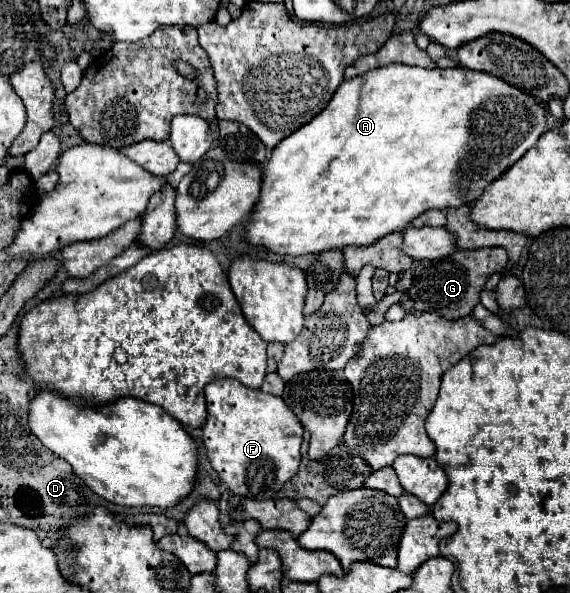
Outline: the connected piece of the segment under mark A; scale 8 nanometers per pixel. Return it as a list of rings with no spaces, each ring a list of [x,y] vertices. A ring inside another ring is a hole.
[[[388,64],[388,66],[384,66],[384,68],[376,68],[376,70],[372,70],[372,72],[366,72],[366,74],[362,74],[362,76],[358,76],[358,78],[352,78],[352,80],[344,80],[344,84],[340,84],[340,88],[338,88],[338,90],[336,90],[336,96],[332,96],[332,100],[330,100],[330,102],[328,102],[328,108],[324,108],[324,112],[320,112],[320,116],[316,116],[316,118],[314,118],[314,120],[312,120],[312,122],[308,122],[308,124],[304,124],[304,128],[298,128],[298,130],[296,130],[296,132],[294,132],[294,134],[292,134],[292,136],[286,136],[286,138],[284,138],[284,140],[282,140],[282,142],[280,142],[280,144],[278,144],[278,146],[276,146],[276,148],[274,148],[274,150],[272,150],[272,156],[270,156],[270,158],[268,158],[268,160],[266,160],[266,162],[264,162],[264,172],[262,172],[262,188],[260,188],[260,198],[258,198],[258,202],[256,202],[256,206],[254,206],[254,208],[252,208],[252,216],[250,216],[250,220],[248,220],[248,226],[246,226],[246,232],[244,232],[244,238],[246,238],[246,242],[248,242],[248,244],[252,244],[252,246],[262,246],[262,248],[266,248],[266,250],[268,250],[268,252],[274,252],[274,254],[280,254],[280,256],[302,256],[302,254],[320,254],[320,252],[324,252],[324,250],[334,250],[334,248],[340,248],[340,250],[342,250],[342,248],[346,248],[346,246],[370,246],[370,244],[374,244],[374,242],[376,242],[376,240],[380,240],[380,238],[384,238],[384,236],[388,236],[388,234],[392,234],[392,232],[402,232],[402,230],[404,230],[404,228],[408,228],[408,224],[410,224],[410,222],[412,222],[412,220],[414,220],[414,218],[418,218],[418,216],[420,216],[420,214],[422,214],[422,212],[426,212],[426,210],[432,210],[432,208],[436,208],[436,210],[446,210],[446,208],[458,208],[458,206],[464,206],[464,204],[474,204],[474,202],[476,202],[476,200],[478,200],[478,198],[480,198],[480,196],[482,196],[482,192],[484,192],[484,188],[486,188],[486,186],[488,186],[488,184],[490,184],[490,182],[494,182],[494,180],[496,180],[496,178],[498,178],[498,176],[500,176],[500,174],[504,174],[504,172],[506,172],[506,170],[508,170],[508,168],[510,168],[510,166],[512,166],[512,164],[514,164],[514,162],[518,162],[518,160],[520,160],[520,158],[522,158],[522,156],[524,156],[524,154],[526,154],[526,150],[530,150],[530,148],[532,148],[532,146],[534,146],[534,144],[536,144],[536,140],[538,140],[538,138],[540,138],[540,136],[542,136],[542,134],[544,134],[544,128],[546,128],[546,108],[544,108],[544,106],[542,106],[542,104],[540,104],[540,102],[536,102],[536,100],[532,100],[532,96],[528,96],[528,94],[524,94],[524,92],[520,92],[520,90],[516,90],[516,88],[512,88],[512,86],[510,86],[510,84],[504,84],[504,80],[500,80],[500,78],[496,78],[496,76],[488,76],[488,74],[486,74],[486,72],[472,72],[472,70],[466,70],[466,68],[446,68],[446,70],[442,70],[442,68],[434,68],[434,70],[426,70],[426,68],[416,68],[416,66],[406,66],[406,64]],[[474,140],[476,140],[476,166],[474,166],[474,164],[468,164],[468,160],[470,160],[470,150],[472,150],[472,142],[474,142]]]

